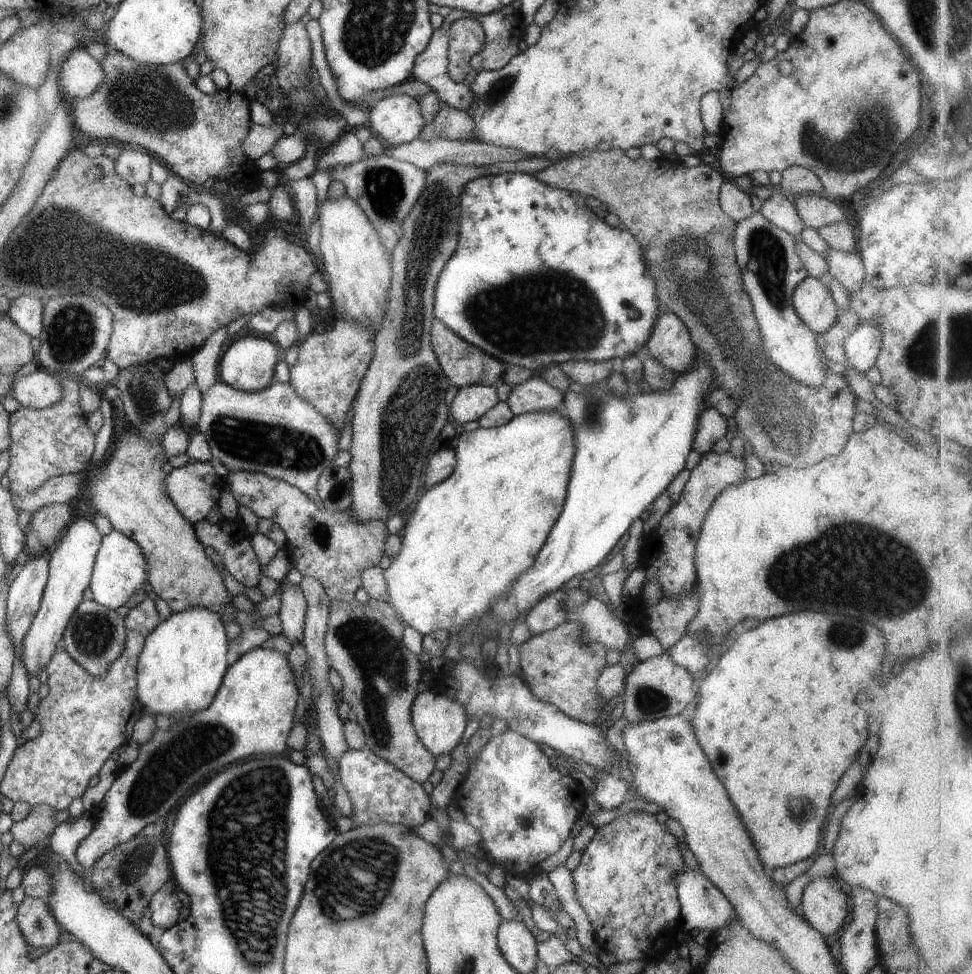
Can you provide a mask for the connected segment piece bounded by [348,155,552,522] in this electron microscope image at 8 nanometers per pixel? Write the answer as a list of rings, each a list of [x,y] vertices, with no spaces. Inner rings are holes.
[[[544,155],[540,157],[522,158],[517,162],[499,163],[494,166],[458,166],[458,164],[434,164],[426,169],[426,184],[412,206],[402,224],[402,238],[398,240],[392,251],[390,268],[391,278],[388,303],[384,320],[375,334],[375,350],[372,361],[353,403],[352,442],[350,442],[350,464],[352,472],[352,506],[354,521],[366,522],[372,518],[387,521],[394,514],[404,514],[408,506],[414,502],[420,482],[424,480],[430,458],[430,448],[436,436],[440,435],[450,415],[446,406],[446,392],[451,386],[440,367],[431,344],[431,331],[434,316],[434,290],[436,280],[444,268],[452,252],[458,245],[458,218],[460,218],[460,192],[464,184],[468,184],[480,176],[498,175],[501,173],[536,174],[546,170],[552,162]]]

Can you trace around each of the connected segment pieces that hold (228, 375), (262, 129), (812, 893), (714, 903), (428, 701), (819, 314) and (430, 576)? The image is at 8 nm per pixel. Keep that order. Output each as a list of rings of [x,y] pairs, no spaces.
[[[242,336],[234,342],[220,360],[219,380],[243,392],[260,392],[274,382],[279,349],[266,338]]]
[[[252,123],[242,142],[242,152],[252,162],[272,151],[272,146],[284,135],[283,123],[259,126]]]
[[[834,877],[808,882],[801,906],[805,922],[823,936],[839,933],[848,916],[848,896]]]
[[[684,868],[684,872],[674,874],[676,882],[676,890],[679,895],[679,902],[682,908],[682,924],[681,929],[684,931],[691,931],[693,928],[698,930],[710,930],[713,934],[720,928],[726,928],[730,924],[732,918],[737,917],[732,904],[728,898],[716,887],[714,882],[710,882],[710,878],[702,872],[702,868],[691,869]]]
[[[426,690],[419,693],[412,704],[411,722],[420,741],[434,757],[451,754],[457,748],[467,726],[467,716],[464,708],[442,694],[432,694]]]
[[[808,275],[796,286],[792,301],[798,317],[816,335],[828,332],[837,322],[838,306],[823,280]]]
[[[558,411],[534,412],[514,416],[510,422],[505,423],[503,426],[480,427],[473,432],[463,431],[458,433],[458,437],[459,442],[455,449],[456,459],[458,460],[456,470],[453,471],[449,478],[422,490],[422,494],[418,498],[420,502],[416,504],[414,512],[406,516],[405,527],[400,533],[402,548],[394,556],[390,566],[383,570],[384,579],[388,584],[387,602],[394,606],[404,626],[411,627],[422,636],[426,636],[426,634],[430,634],[434,630],[446,630],[449,634],[460,632],[472,620],[476,620],[476,618],[484,616],[488,610],[492,610],[492,606],[510,592],[516,578],[520,578],[520,574],[524,574],[530,566],[536,564],[538,552],[542,550],[544,542],[547,542],[550,532],[562,514],[567,496],[572,460],[574,459],[575,442],[572,424]]]

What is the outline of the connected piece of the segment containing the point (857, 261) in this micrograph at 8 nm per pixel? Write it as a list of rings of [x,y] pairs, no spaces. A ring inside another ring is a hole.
[[[830,248],[825,260],[830,268],[830,276],[846,288],[848,295],[862,288],[866,272],[861,256],[857,252],[840,252],[840,250]]]

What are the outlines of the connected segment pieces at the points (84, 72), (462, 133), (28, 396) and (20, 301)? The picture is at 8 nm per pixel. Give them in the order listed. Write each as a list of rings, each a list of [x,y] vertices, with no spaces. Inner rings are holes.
[[[84,46],[76,48],[70,60],[62,66],[64,68],[60,70],[60,86],[77,98],[88,98],[90,94],[94,94],[100,82],[106,78],[100,62],[90,56]]]
[[[442,102],[434,120],[423,127],[419,138],[448,138],[448,140],[474,140],[474,120],[462,111]]]
[[[39,368],[30,376],[16,378],[12,384],[11,396],[22,407],[28,409],[44,409],[60,402],[62,398],[62,386],[59,375],[52,375]]]
[[[24,294],[11,302],[8,316],[24,330],[26,334],[31,335],[32,339],[40,337],[43,328],[43,310],[44,299],[32,294]]]

